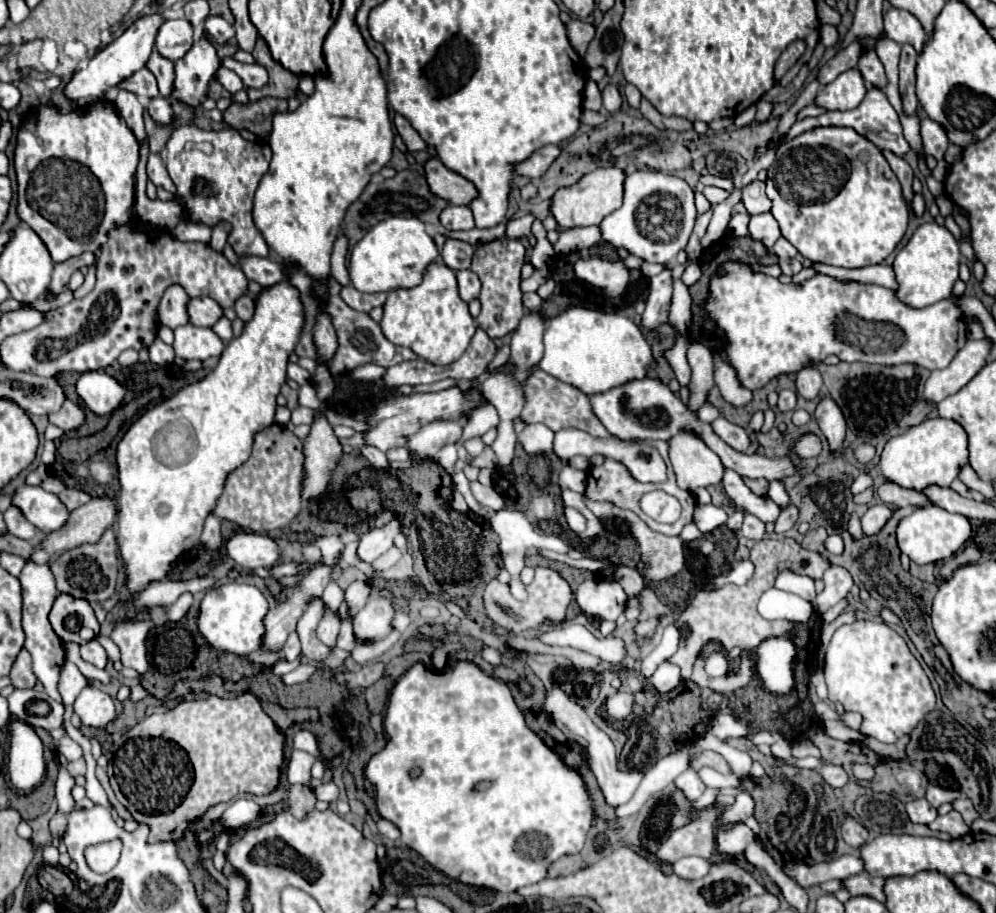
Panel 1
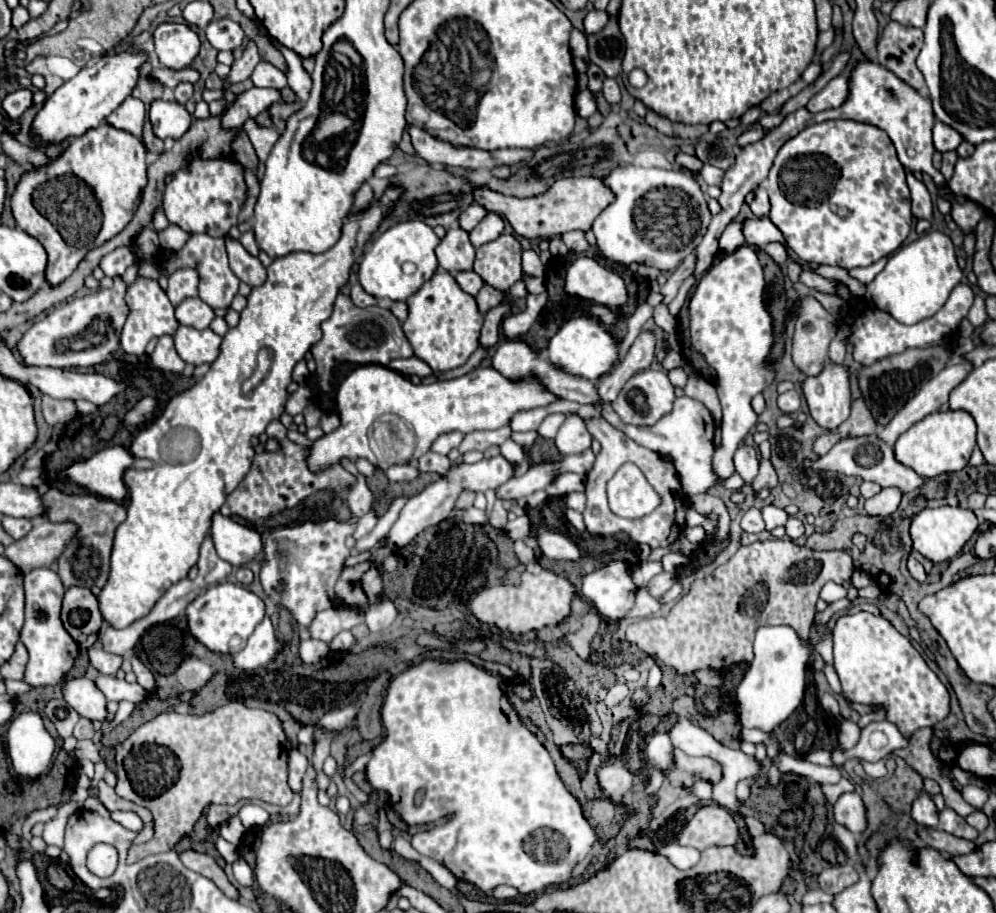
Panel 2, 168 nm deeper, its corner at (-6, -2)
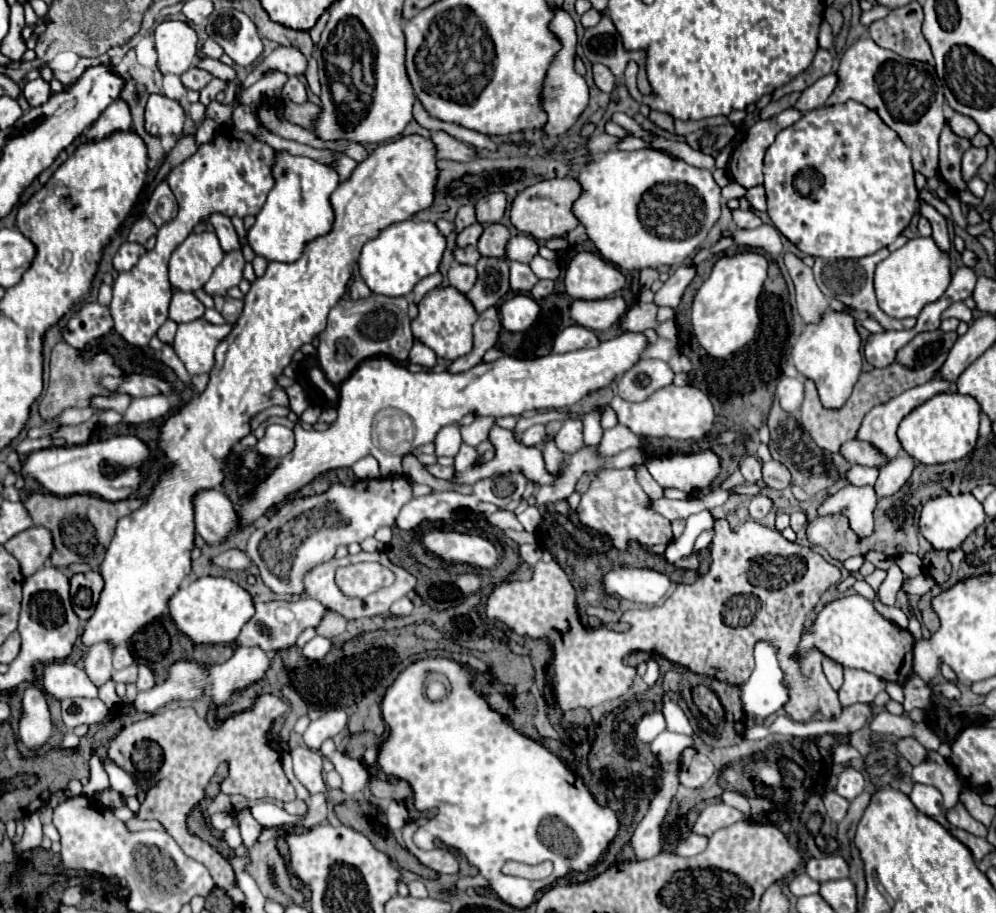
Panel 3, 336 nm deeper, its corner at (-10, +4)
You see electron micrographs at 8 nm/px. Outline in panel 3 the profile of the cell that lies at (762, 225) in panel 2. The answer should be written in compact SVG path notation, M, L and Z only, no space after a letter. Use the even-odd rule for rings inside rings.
M734 210L732 216L734 216L734 224L736 224L736 228L752 230L752 228L762 226L760 216L756 216L756 212L752 212L752 210Z

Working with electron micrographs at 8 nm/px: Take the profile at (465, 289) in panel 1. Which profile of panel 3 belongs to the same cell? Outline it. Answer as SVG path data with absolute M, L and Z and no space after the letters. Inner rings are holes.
M454 262L452 268L448 270L448 280L454 288L458 288L460 292L468 292L474 284L476 284L476 268L474 266L466 266L466 264L458 264Z

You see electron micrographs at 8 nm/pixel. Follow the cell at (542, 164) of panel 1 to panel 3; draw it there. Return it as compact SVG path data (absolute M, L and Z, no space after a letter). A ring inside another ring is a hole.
M438 130L438 132L432 132L430 136L432 144L434 144L434 150L436 150L436 156L438 158L446 158L446 160L466 160L468 156L468 146L460 140L456 140L454 136Z

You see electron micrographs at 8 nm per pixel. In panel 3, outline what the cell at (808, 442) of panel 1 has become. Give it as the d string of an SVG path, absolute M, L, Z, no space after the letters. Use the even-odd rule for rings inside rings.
M934 362L930 366L924 366L920 370L910 370L904 368L900 364L890 364L886 368L874 368L870 372L864 372L860 376L860 380L854 386L854 392L850 396L850 400L844 404L844 408L840 410L826 410L822 408L820 400L818 400L818 392L814 388L814 384L810 380L804 380L804 404L802 404L802 426L806 428L806 432L812 436L812 440L830 452L838 452L840 444L854 438L860 430L860 422L864 420L864 416L868 414L868 410L872 410L874 406L880 406L892 398L896 398L896 394L902 394L904 390L910 390L914 386L920 386L928 380L932 380L938 374L940 364Z

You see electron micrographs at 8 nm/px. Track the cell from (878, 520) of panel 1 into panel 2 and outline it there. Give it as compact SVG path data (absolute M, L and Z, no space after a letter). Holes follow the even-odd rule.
M882 488L876 496L868 498L864 502L864 510L870 514L870 516L890 516L892 512L896 512L898 504L900 504L900 488Z

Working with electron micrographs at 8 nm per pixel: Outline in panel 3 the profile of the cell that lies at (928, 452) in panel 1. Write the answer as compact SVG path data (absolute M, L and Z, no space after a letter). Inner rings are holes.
M944 392L922 406L914 408L898 428L898 440L906 454L910 454L920 464L944 464L952 460L964 458L964 454L972 452L978 440L978 420L980 406L972 396L962 396L958 392Z

